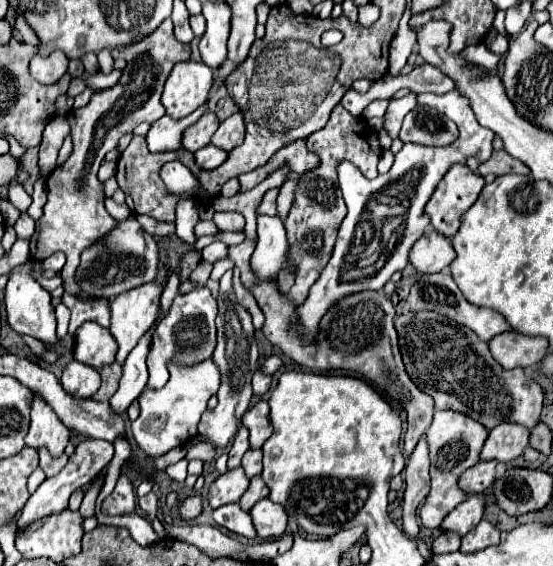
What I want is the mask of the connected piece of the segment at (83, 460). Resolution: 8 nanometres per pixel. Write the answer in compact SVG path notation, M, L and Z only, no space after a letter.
M85 438L73 451L73 455L69 457L67 465L61 469L59 475L51 477L51 479L45 479L39 489L29 497L29 501L25 503L23 511L21 511L21 517L17 521L17 527L27 527L27 523L33 523L35 519L41 519L45 515L51 515L51 513L59 513L67 507L67 501L71 497L71 493L75 489L79 489L81 485L87 485L91 483L91 479L95 479L95 475L99 471L105 469L105 465L113 459L114 447L112 443L104 440L98 440L93 438Z

